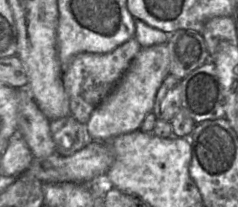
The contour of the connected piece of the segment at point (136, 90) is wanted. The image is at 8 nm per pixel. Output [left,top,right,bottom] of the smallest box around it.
[87,44,169,141]

